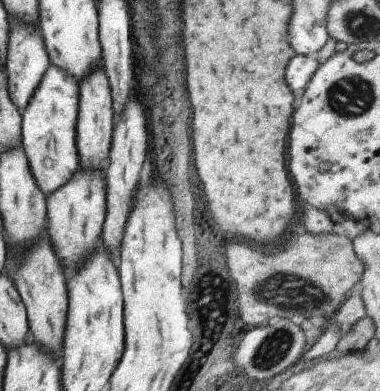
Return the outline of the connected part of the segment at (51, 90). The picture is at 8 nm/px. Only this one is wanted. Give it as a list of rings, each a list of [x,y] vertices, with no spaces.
[[[50,65],[42,82],[34,90],[30,104],[21,111],[22,145],[24,147],[32,176],[44,192],[58,192],[80,168],[76,146],[76,120],[78,114],[79,84],[58,66]]]

